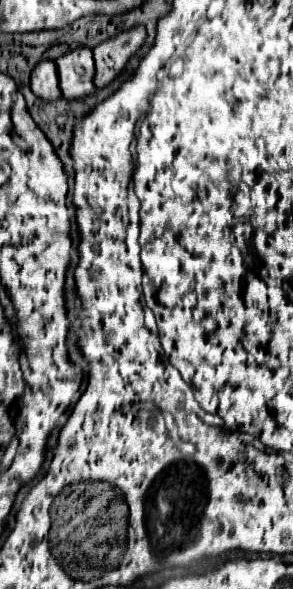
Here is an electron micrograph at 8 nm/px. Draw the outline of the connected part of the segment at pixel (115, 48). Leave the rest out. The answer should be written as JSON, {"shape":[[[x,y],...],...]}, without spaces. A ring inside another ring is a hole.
{"shape":[[[136,25],[132,29],[122,31],[120,35],[110,37],[102,45],[98,45],[94,51],[94,65],[96,65],[96,87],[106,87],[128,63],[128,59],[140,49],[140,45],[146,39],[144,25]]]}

